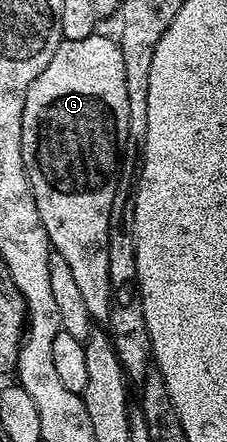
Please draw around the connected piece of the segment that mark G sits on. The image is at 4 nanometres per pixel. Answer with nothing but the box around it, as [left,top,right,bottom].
[21,32,131,324]

